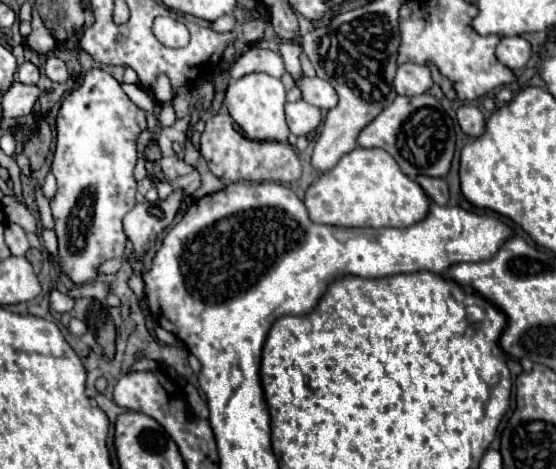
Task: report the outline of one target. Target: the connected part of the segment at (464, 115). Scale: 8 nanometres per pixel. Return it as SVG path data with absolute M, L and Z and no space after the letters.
M464 103L458 109L458 125L468 137L478 137L484 131L484 115L478 107Z

